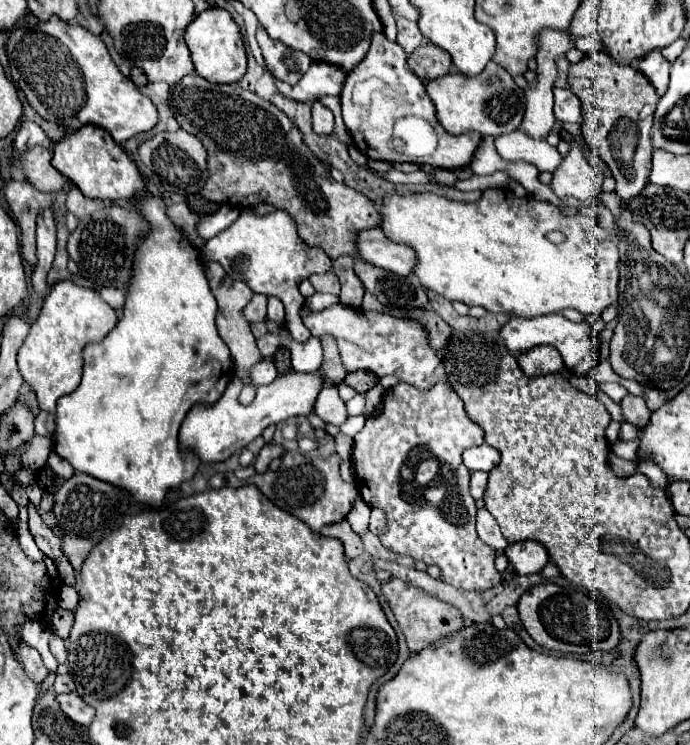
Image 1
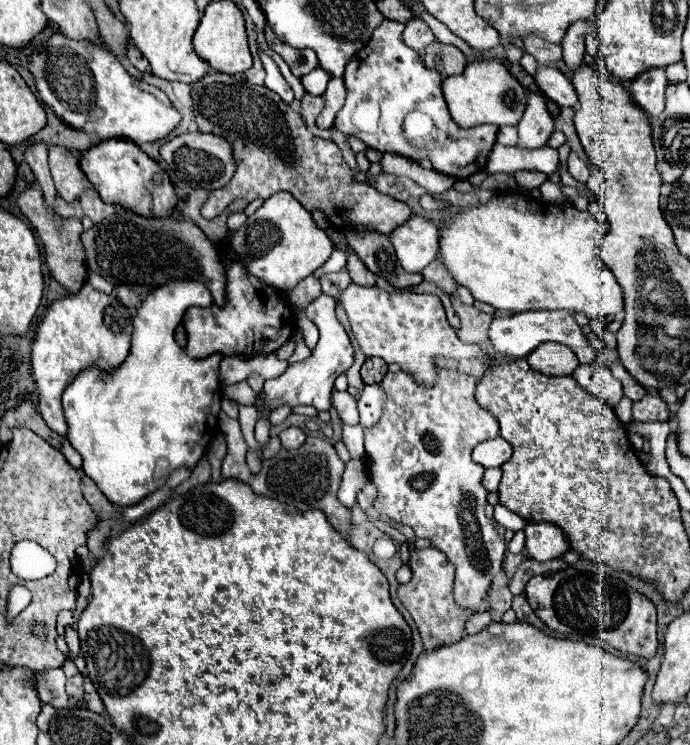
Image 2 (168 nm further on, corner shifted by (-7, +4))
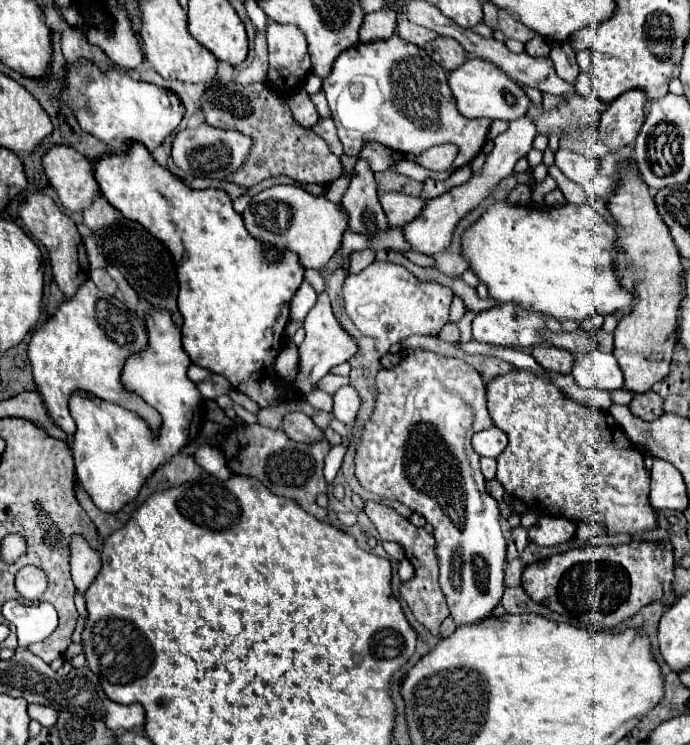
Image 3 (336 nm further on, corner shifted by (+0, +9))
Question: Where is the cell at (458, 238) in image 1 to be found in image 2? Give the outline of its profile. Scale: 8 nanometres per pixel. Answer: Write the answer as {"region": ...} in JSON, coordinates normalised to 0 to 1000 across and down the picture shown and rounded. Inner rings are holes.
{"region":[[[725,259],[716,267],[710,267],[701,275],[693,278],[675,278],[664,286],[658,286],[652,294],[638,299],[638,337],[635,345],[641,348],[641,356],[649,361],[649,366],[658,372],[658,377],[675,388],[681,388],[681,393],[687,396],[690,404],[707,407],[713,409],[719,417],[733,417],[733,420],[754,420],[754,417],[780,417],[780,415],[820,415],[820,417],[843,417],[846,423],[852,423],[855,428],[875,428],[881,423],[893,423],[904,415],[901,407],[901,385],[896,383],[893,372],[887,369],[887,364],[881,361],[881,356],[872,350],[870,345],[870,329],[875,323],[875,318],[881,315],[881,302],[878,299],[867,299],[852,283],[838,283],[832,275],[797,275],[797,272],[786,272],[786,270],[765,270],[762,262],[757,259]]]}

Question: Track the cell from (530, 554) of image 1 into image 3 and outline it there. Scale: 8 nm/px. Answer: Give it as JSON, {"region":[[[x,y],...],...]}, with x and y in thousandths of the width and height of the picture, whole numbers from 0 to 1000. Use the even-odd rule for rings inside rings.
{"region":[[[787,693],[778,698],[775,706],[767,709],[767,722],[781,733],[804,733],[822,728],[833,717],[833,711],[836,711],[833,701],[822,695]]]}

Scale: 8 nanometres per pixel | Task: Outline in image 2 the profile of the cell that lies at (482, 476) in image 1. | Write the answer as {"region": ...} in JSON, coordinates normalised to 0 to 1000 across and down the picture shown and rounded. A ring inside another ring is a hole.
{"region":[[[722,627],[719,630],[704,630],[701,632],[701,640],[699,640],[699,651],[707,659],[719,659],[722,651],[725,651],[725,640],[728,640],[728,632]]]}

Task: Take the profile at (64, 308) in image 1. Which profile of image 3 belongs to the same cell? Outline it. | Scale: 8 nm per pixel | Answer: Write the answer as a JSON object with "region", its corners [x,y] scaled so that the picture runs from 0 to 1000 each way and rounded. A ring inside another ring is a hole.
{"region":[[[129,373],[109,395],[109,400],[94,403],[86,416],[62,435],[42,459],[42,486],[48,491],[48,507],[54,523],[71,548],[74,561],[88,572],[97,585],[106,585],[112,572],[100,556],[97,540],[106,526],[129,526],[132,532],[167,540],[201,558],[216,569],[219,580],[228,583],[233,574],[233,558],[196,526],[184,523],[175,513],[175,499],[181,483],[193,475],[207,472],[213,464],[210,432],[190,419],[170,397],[146,392]]]}

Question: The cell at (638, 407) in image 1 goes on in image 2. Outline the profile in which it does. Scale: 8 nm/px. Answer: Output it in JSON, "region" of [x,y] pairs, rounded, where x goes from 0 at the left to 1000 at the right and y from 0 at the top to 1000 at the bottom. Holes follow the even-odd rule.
{"region":[[[936,528],[928,538],[916,544],[919,565],[968,565],[971,552],[965,541],[951,528]]]}

